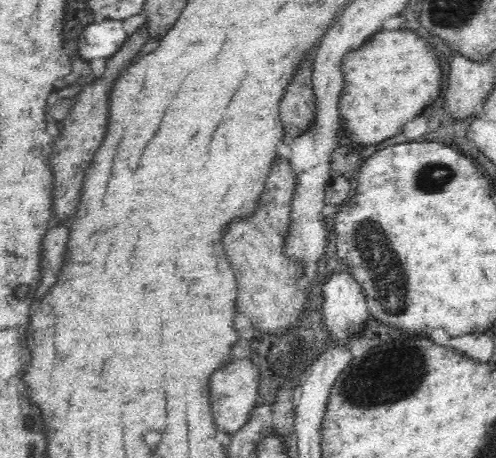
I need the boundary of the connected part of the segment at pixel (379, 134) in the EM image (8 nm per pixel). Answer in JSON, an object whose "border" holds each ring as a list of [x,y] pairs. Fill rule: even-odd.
{"border":[[[382,29],[371,37],[362,47],[347,52],[341,60],[344,84],[338,102],[339,117],[342,129],[354,142],[354,148],[371,144],[380,146],[442,94],[442,62],[438,60],[436,48],[426,38],[409,29]]]}

